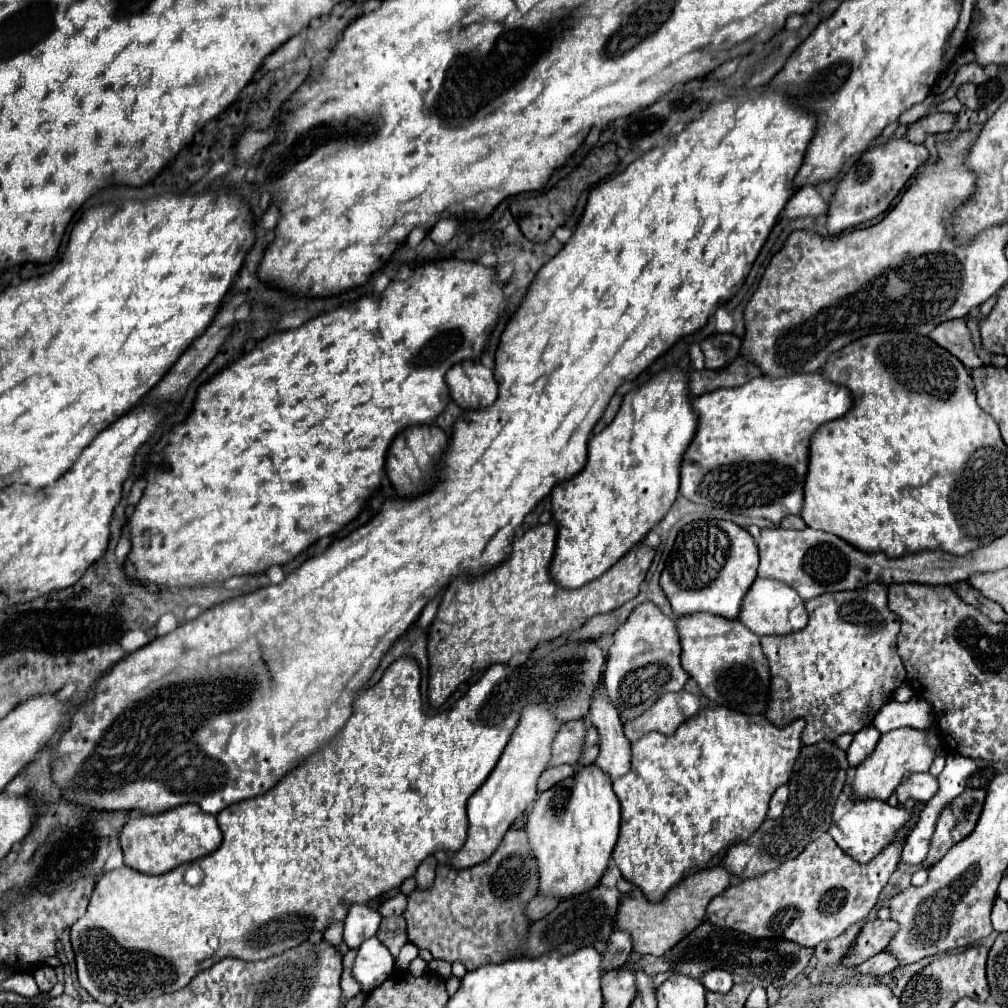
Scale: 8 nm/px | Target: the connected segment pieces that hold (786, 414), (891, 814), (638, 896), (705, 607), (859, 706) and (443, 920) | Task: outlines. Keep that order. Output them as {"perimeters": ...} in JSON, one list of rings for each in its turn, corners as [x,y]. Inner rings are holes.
{"perimeters":[[[[797,373],[797,375],[787,375],[787,377],[759,377],[759,379],[751,379],[741,387],[729,387],[729,389],[715,389],[713,393],[705,393],[701,397],[693,399],[693,409],[697,409],[699,413],[699,425],[697,425],[697,437],[691,441],[685,457],[683,457],[683,465],[681,465],[681,487],[679,491],[693,503],[705,505],[705,507],[727,507],[731,513],[737,515],[745,515],[745,517],[761,517],[761,519],[769,519],[771,523],[779,525],[783,521],[783,517],[787,515],[799,515],[803,509],[803,485],[805,485],[805,477],[807,477],[807,467],[809,467],[809,445],[811,445],[811,435],[825,423],[841,419],[843,413],[847,415],[853,407],[853,395],[845,385],[839,383],[831,383],[829,379],[825,379],[821,373]]],[[[845,785],[843,795],[839,795],[839,801],[835,805],[829,833],[851,859],[859,863],[869,863],[883,847],[893,841],[895,831],[901,829],[907,821],[911,821],[911,813],[903,807],[891,807],[883,801],[851,801],[851,793],[847,793]]],[[[721,865],[703,869],[695,873],[695,877],[689,877],[687,881],[681,881],[681,885],[671,889],[663,903],[649,903],[645,895],[637,887],[633,887],[631,893],[621,897],[617,927],[631,933],[633,951],[639,951],[641,955],[663,955],[705,921],[709,901],[721,895],[731,885],[731,879],[733,875]]],[[[695,521],[679,531],[661,573],[661,589],[671,603],[675,619],[695,613],[737,619],[741,603],[757,579],[757,565],[757,545],[743,527],[733,521]]],[[[871,583],[865,585],[861,589],[853,589],[853,591],[839,591],[839,593],[825,593],[823,597],[815,597],[805,601],[805,607],[809,611],[809,625],[805,629],[801,629],[799,633],[791,633],[787,637],[763,637],[761,639],[761,647],[763,653],[769,659],[769,667],[771,667],[771,681],[773,681],[773,691],[771,691],[771,703],[767,709],[767,717],[773,725],[777,727],[785,727],[795,719],[805,719],[805,731],[801,735],[801,741],[805,745],[813,745],[815,741],[821,739],[831,739],[835,741],[839,735],[843,733],[857,733],[859,729],[863,729],[865,725],[871,725],[875,719],[875,713],[893,697],[895,689],[905,681],[905,667],[901,657],[897,655],[897,633],[899,633],[899,617],[887,607],[887,589],[881,583]]],[[[509,829],[503,837],[499,849],[483,863],[469,867],[469,869],[453,869],[447,865],[437,865],[437,877],[431,889],[427,891],[413,891],[407,899],[409,905],[403,913],[407,921],[407,935],[413,945],[419,949],[427,949],[433,953],[435,959],[443,959],[449,963],[463,963],[467,971],[475,971],[487,963],[501,963],[509,959],[509,953],[515,951],[525,937],[529,921],[525,917],[525,907],[531,897],[535,897],[537,873],[535,873],[535,859],[531,857],[527,835],[523,829],[515,831]],[[489,875],[489,883],[483,885],[483,879]]]]}

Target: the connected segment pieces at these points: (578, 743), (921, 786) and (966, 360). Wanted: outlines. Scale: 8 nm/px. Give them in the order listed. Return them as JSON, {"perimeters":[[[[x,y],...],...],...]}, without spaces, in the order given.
{"perimeters":[[[[573,721],[563,725],[553,741],[549,767],[563,765],[563,763],[577,765],[579,753],[583,749],[583,733],[585,733],[585,721]]],[[[913,773],[905,781],[899,783],[899,787],[895,789],[895,795],[901,805],[909,799],[913,799],[915,803],[927,803],[937,793],[937,789],[939,789],[939,785],[933,775]]],[[[959,319],[959,321],[945,321],[943,325],[937,325],[937,329],[933,329],[929,337],[937,345],[941,345],[949,353],[953,353],[967,369],[975,369],[975,367],[983,365],[979,361],[979,357],[975,355],[973,341],[971,341],[969,329],[967,329],[963,319]]]]}

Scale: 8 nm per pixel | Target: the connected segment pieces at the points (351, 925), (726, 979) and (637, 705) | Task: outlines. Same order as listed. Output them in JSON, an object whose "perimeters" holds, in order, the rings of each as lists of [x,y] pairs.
{"perimeters":[[[[351,905],[349,915],[345,919],[343,941],[349,945],[349,949],[359,949],[365,939],[377,935],[381,919],[383,917],[367,905]]],[[[719,969],[707,973],[707,977],[701,977],[701,983],[703,983],[709,991],[715,991],[715,993],[729,993],[731,987],[735,985],[733,975],[727,973],[727,971],[719,971]]],[[[653,603],[637,605],[613,635],[603,681],[607,699],[617,709],[623,725],[643,715],[663,693],[681,691],[689,673],[681,667],[681,639],[675,621]]]]}

